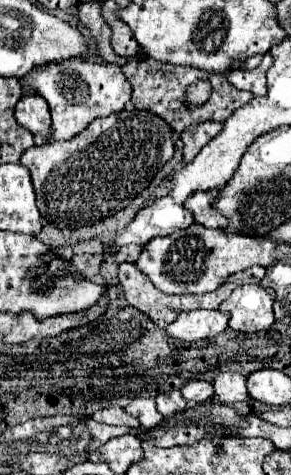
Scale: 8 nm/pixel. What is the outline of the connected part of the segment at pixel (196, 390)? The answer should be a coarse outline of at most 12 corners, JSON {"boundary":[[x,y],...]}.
{"boundary":[[190,380],[182,396],[192,402],[206,402],[214,396],[214,386]]}

